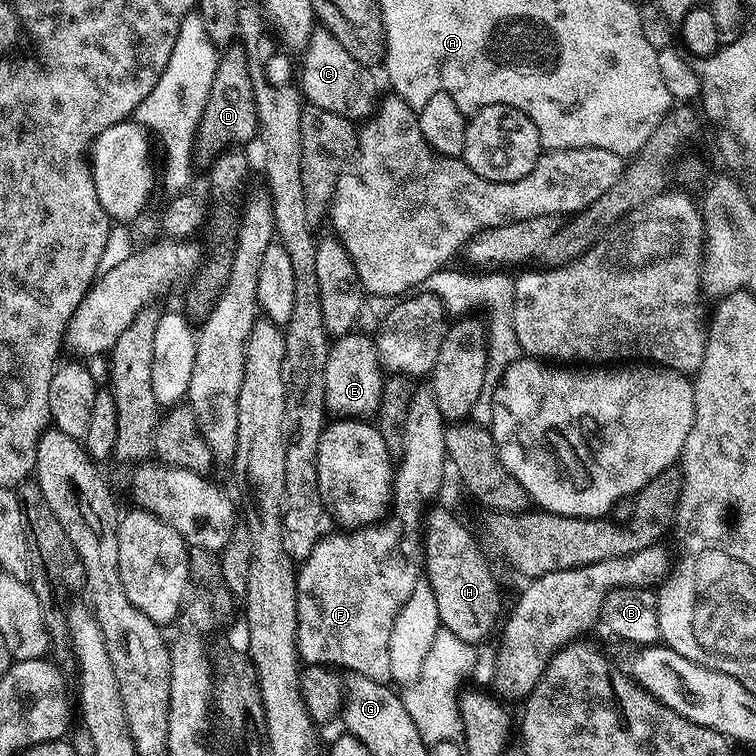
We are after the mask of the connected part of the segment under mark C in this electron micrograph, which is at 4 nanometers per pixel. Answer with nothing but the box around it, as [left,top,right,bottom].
[298,26,378,122]

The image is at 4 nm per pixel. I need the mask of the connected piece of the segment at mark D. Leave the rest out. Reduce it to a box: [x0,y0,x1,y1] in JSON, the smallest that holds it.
[194,42,258,165]

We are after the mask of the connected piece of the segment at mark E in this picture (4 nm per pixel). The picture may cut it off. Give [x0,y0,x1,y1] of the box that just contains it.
[326,330,385,418]

